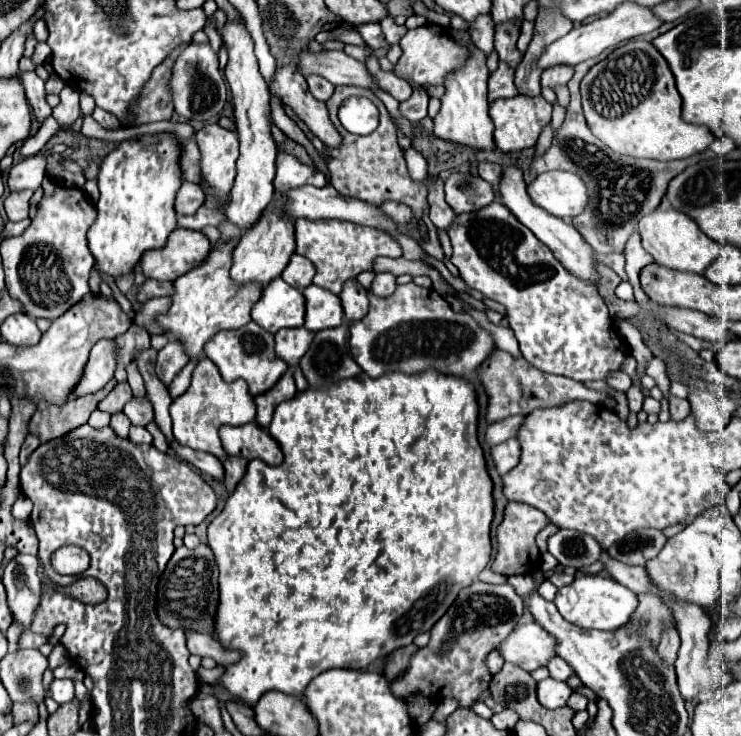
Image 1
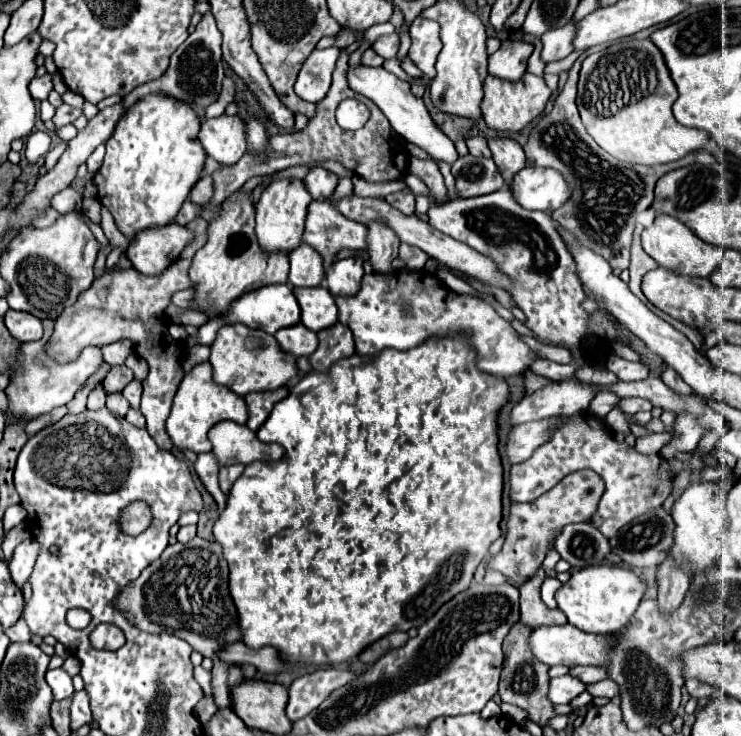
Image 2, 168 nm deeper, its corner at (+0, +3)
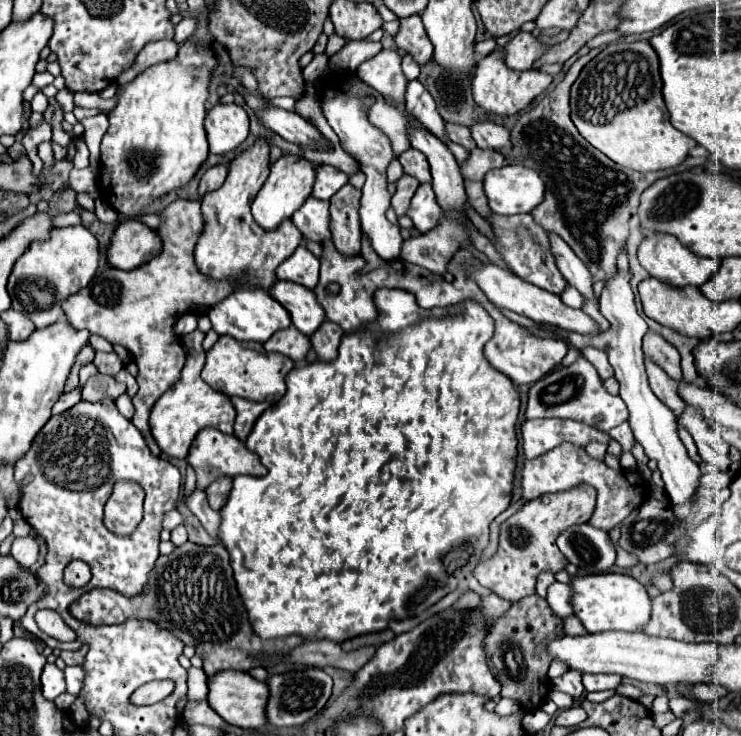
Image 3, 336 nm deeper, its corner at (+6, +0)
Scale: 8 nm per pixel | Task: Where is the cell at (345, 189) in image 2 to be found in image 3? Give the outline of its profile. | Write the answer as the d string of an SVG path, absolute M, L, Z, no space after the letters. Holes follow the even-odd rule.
M343 185L331 199L331 233L333 245L345 257L361 255L361 231L359 231L359 195L353 185Z

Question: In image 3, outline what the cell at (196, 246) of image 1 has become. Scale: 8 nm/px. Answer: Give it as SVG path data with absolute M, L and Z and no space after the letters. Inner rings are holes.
M127 219L127 221L119 223L115 233L113 233L113 241L111 241L111 247L109 247L107 261L117 269L127 271L127 269L137 269L143 263L149 263L149 259L157 257L161 251L163 251L163 241L161 241L161 237L155 229L149 229L139 219Z

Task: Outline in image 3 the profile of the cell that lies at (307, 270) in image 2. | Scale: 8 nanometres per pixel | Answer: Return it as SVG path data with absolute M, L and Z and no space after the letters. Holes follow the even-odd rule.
M299 245L295 253L277 267L277 279L313 289L319 281L319 259L305 245Z

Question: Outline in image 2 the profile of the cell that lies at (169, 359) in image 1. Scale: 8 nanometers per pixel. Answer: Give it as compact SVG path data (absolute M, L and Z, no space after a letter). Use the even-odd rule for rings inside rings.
M271 284L271 286L263 286L255 292L247 292L245 296L241 296L241 300L233 300L233 308L229 308L229 316L213 316L213 320L209 320L205 326L199 328L199 334L195 338L187 338L187 346L213 344L217 330L223 328L225 324L245 324L253 330L263 330L267 334L275 334L281 328L297 324L299 318L301 318L299 304L293 296L293 290L287 284Z

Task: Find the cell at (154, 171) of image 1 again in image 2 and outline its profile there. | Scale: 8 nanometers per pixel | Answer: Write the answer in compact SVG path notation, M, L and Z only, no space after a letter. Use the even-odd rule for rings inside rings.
M147 94L145 98L139 98L117 122L113 136L107 140L105 162L101 170L93 176L93 182L99 188L97 198L101 198L101 204L109 208L117 228L129 240L141 230L173 222L173 218L181 210L181 204L187 200L193 184L201 178L207 152L205 148L201 148L201 142L197 138L199 126L201 120L187 102L169 98L165 94Z

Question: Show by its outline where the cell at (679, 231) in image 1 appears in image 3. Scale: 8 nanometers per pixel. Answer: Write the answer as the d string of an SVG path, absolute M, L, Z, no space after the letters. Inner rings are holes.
M651 233L651 235L647 235L639 245L637 257L639 257L639 263L649 271L651 277L657 277L663 283L673 285L673 287L685 287L685 285L701 287L719 269L717 259L695 255L691 249L687 249L683 243L679 243L679 239L675 239L669 233Z

